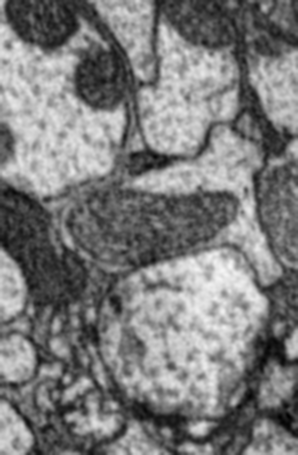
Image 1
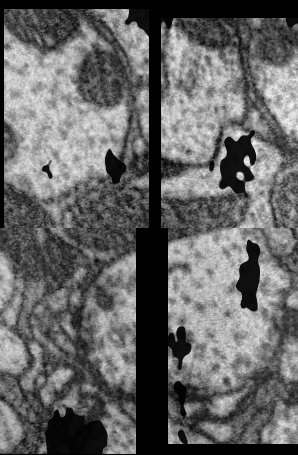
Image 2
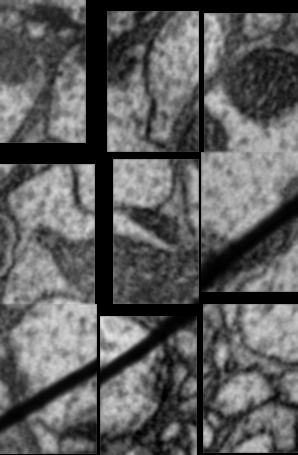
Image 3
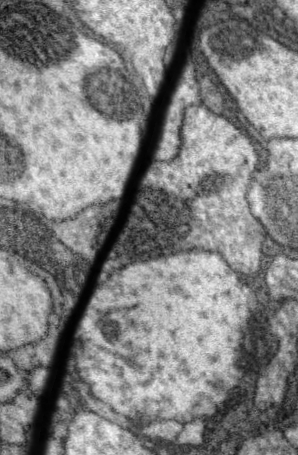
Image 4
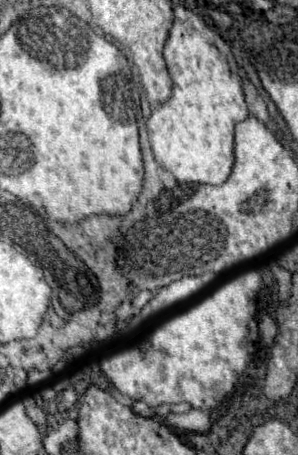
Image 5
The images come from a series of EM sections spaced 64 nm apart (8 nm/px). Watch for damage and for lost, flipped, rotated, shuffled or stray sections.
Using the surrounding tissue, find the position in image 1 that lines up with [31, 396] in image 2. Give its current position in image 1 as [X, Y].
[46, 408]

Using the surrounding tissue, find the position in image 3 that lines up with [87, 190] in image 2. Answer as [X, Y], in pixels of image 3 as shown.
[214, 241]

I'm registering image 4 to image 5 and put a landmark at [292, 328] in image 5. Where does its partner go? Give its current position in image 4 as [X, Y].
[286, 341]

